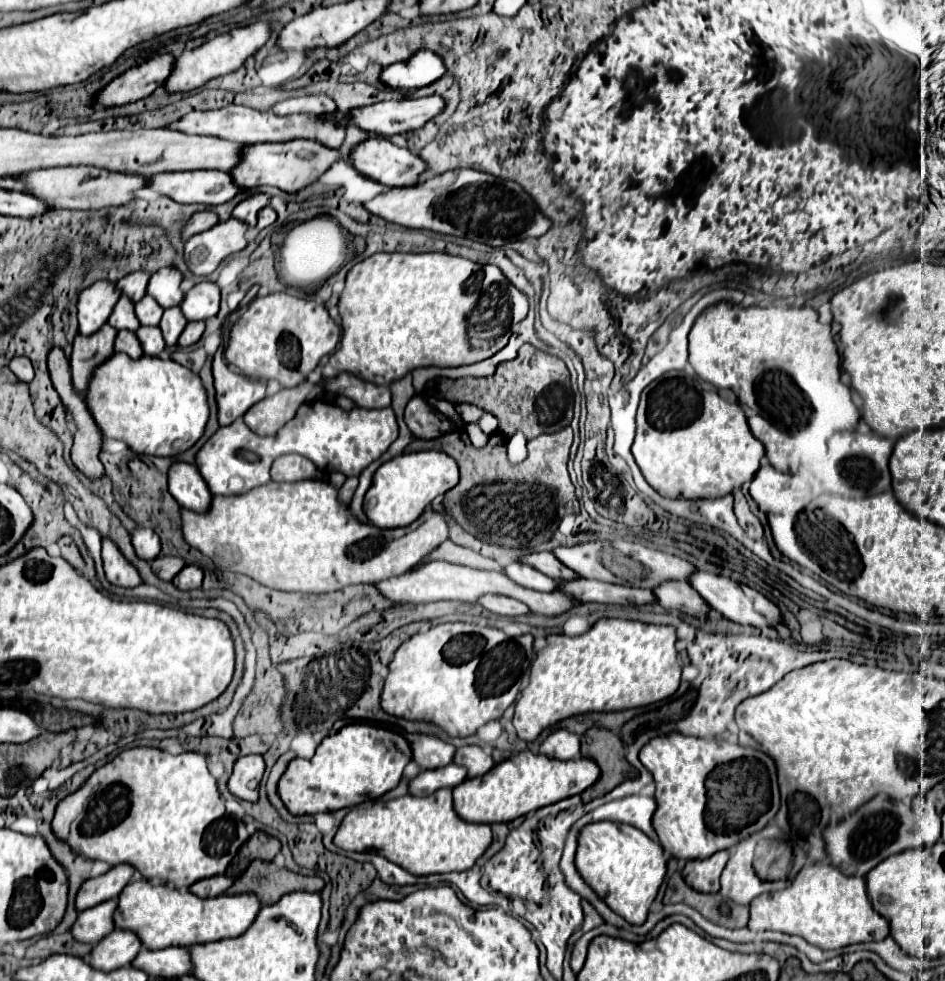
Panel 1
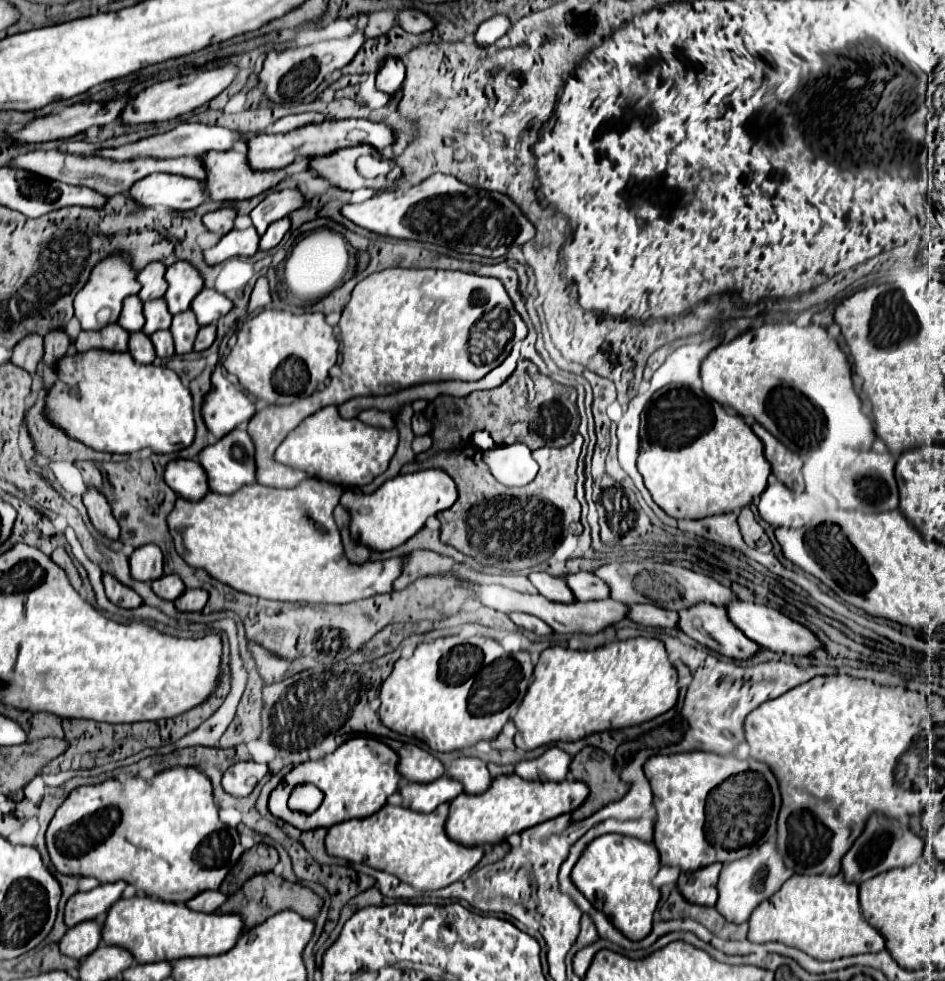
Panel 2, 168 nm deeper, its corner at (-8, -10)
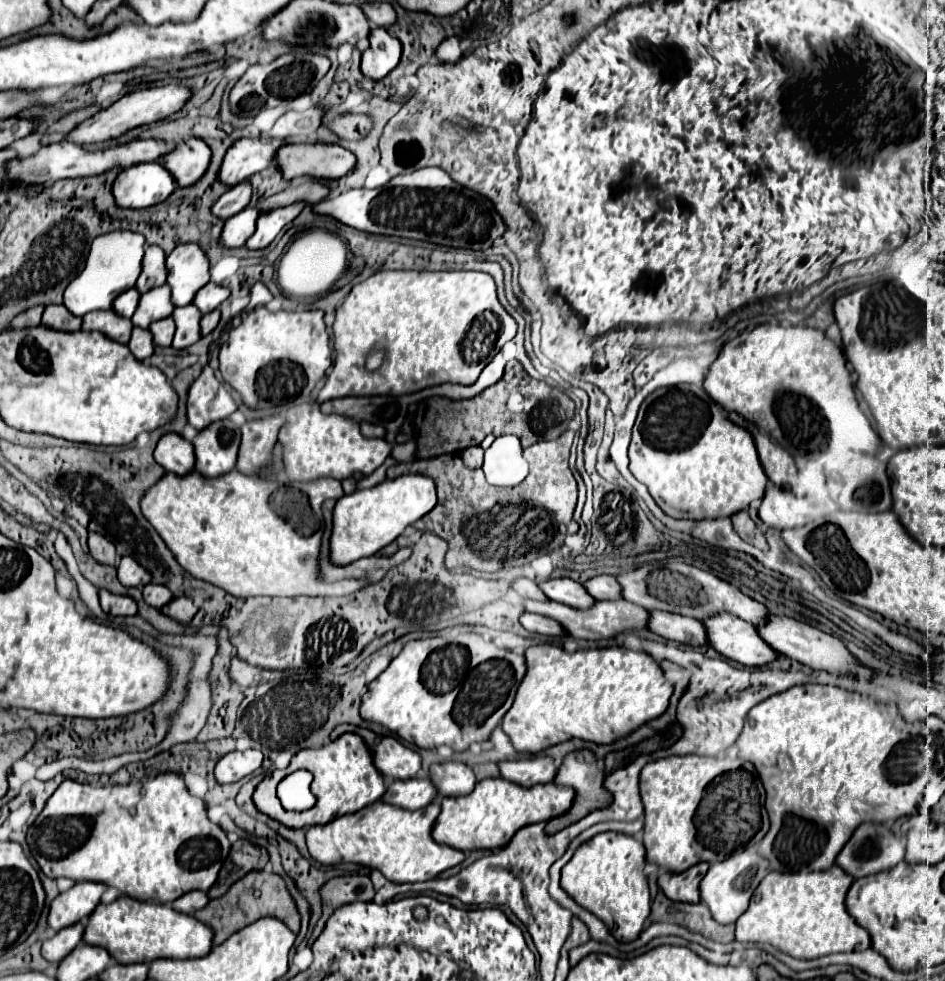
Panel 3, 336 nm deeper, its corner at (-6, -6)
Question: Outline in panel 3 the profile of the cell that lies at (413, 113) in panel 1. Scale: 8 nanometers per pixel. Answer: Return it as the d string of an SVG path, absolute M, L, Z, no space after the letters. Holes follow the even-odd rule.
M239 139L235 141L221 165L221 181L237 185L255 173L261 173L275 165L277 153L289 141L261 141L261 139Z

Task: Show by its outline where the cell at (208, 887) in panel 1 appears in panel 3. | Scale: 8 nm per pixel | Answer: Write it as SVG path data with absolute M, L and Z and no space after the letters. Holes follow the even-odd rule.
M189 891L189 893L183 895L181 899L177 899L177 901L173 903L173 907L175 907L177 911L181 911L181 913L191 915L191 913L203 909L207 903L209 903L209 897L207 897L205 891Z

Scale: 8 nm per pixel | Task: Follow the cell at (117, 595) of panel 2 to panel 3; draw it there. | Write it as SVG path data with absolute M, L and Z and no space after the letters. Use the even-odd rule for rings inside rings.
M101 589L99 599L101 599L101 607L103 607L105 613L111 613L111 615L137 615L137 603L129 595L113 595L111 591Z

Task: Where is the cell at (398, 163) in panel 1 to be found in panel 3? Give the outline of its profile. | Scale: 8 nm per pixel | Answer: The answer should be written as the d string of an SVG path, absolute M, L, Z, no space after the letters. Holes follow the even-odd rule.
M289 143L289 147L281 147L277 163L285 179L301 175L315 179L341 179L355 169L353 161L343 161L341 145L323 143Z

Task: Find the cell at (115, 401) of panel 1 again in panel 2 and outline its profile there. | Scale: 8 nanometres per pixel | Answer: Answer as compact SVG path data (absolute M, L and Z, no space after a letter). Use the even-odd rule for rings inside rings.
M85 351L65 355L57 363L57 381L49 385L45 397L45 419L59 427L67 437L107 453L135 453L143 447L153 447L155 453L173 453L189 447L195 437L193 399L177 373L165 365L141 365L131 355L117 351Z

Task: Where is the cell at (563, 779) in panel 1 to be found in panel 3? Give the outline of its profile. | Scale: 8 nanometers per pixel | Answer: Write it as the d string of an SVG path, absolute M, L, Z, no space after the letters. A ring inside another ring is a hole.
M503 777L483 779L477 783L473 793L463 797L445 797L441 813L433 827L433 839L461 851L473 849L499 849L505 847L511 837L525 825L549 821L569 811L575 799L571 787L559 787L555 783L543 783L533 787L521 787Z

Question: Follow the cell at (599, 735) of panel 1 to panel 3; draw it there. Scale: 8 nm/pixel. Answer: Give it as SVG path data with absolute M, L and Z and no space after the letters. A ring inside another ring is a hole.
M579 749L579 751L569 753L569 755L563 759L563 763L561 763L561 767L559 767L557 777L553 779L553 783L555 783L555 785L573 787L577 795L575 795L575 801L573 801L573 807L571 807L567 813L563 813L563 815L559 815L559 817L555 817L555 819L551 819L551 821L547 823L547 833L557 833L557 831L565 829L567 825L577 823L579 819L583 819L585 815L589 815L593 809L601 809L601 807L609 805L609 803L613 801L613 795L605 789L603 781L605 781L605 775L603 775L603 771L599 769L597 757L595 757L593 751L589 751L589 749Z

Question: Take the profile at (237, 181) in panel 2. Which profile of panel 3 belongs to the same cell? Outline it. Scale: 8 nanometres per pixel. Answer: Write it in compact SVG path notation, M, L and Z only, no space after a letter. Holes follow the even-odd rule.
M201 139L181 141L169 155L165 155L165 167L177 177L179 187L191 187L207 173L211 155L209 145Z

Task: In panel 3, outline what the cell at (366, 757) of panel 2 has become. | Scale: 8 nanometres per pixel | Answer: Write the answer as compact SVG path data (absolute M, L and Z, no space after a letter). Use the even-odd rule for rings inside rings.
M345 733L337 741L331 741L329 745L325 745L323 749L299 751L291 759L291 765L287 769L275 769L271 775L267 775L257 785L257 789L253 793L253 801L255 801L255 805L257 805L257 809L261 813L281 821L285 827L301 829L301 827L311 827L311 825L325 825L325 823L333 821L335 817L361 811L363 807L379 801L383 797L383 793L385 793L383 775L373 765L373 755L371 755L367 743L359 735L355 735L355 733ZM297 769L307 769L315 777L313 785L311 785L311 791L317 797L317 803L315 803L315 807L311 807L309 811L303 811L303 813L285 811L281 807L277 795L275 795L279 781L285 779L289 773L293 773Z

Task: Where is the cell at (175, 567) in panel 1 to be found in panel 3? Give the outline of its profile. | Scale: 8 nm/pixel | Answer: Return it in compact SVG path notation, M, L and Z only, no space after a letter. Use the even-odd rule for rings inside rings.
M149 583L145 585L143 589L143 595L145 595L145 601L157 609L161 609L165 603L169 603L173 599L173 593L169 591L169 587L165 585L157 585L157 583Z

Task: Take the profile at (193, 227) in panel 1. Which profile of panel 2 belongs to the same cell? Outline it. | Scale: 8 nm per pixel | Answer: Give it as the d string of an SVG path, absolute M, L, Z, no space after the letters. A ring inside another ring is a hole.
M223 207L223 209L217 209L217 211L211 211L203 217L203 225L209 229L209 231L215 231L219 235L225 235L233 229L233 221L235 221L235 215L237 211L233 207Z

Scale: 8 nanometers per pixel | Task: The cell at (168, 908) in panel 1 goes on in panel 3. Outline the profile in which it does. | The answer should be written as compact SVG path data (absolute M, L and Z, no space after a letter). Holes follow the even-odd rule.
M119 897L109 905L99 905L85 927L85 943L105 947L117 963L151 963L159 957L205 957L213 947L213 935L213 929L193 915L179 913L171 905L131 897Z

